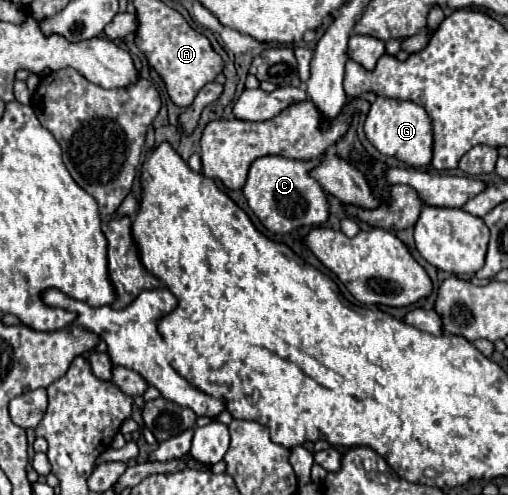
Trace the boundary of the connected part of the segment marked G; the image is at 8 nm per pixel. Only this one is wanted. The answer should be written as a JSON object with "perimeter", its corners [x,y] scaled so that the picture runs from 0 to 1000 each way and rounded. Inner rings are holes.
{"perimeter":[[[740,196],[732,208],[720,248],[717,248],[717,269],[724,285],[764,317],[780,317],[795,325],[807,337],[835,337],[850,321],[850,253],[843,240],[843,228],[835,216],[811,208],[811,204],[787,204],[787,200],[768,200],[768,196]]]}

